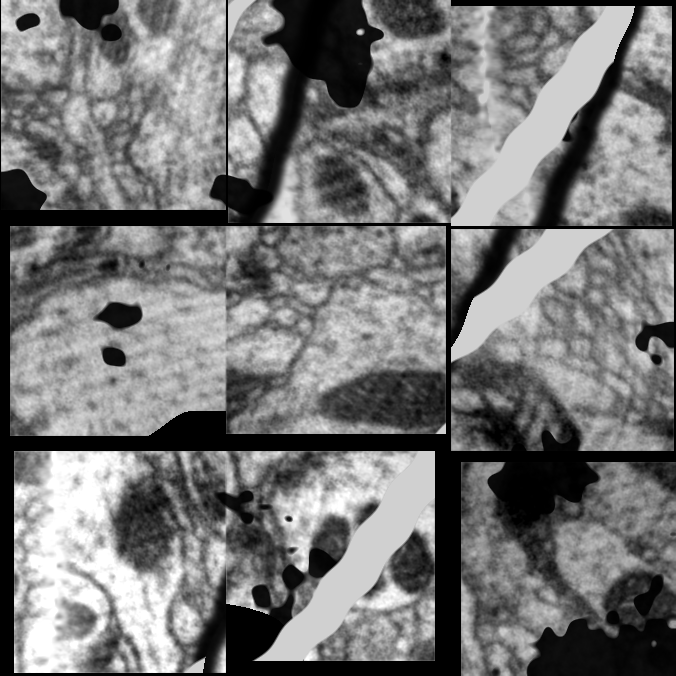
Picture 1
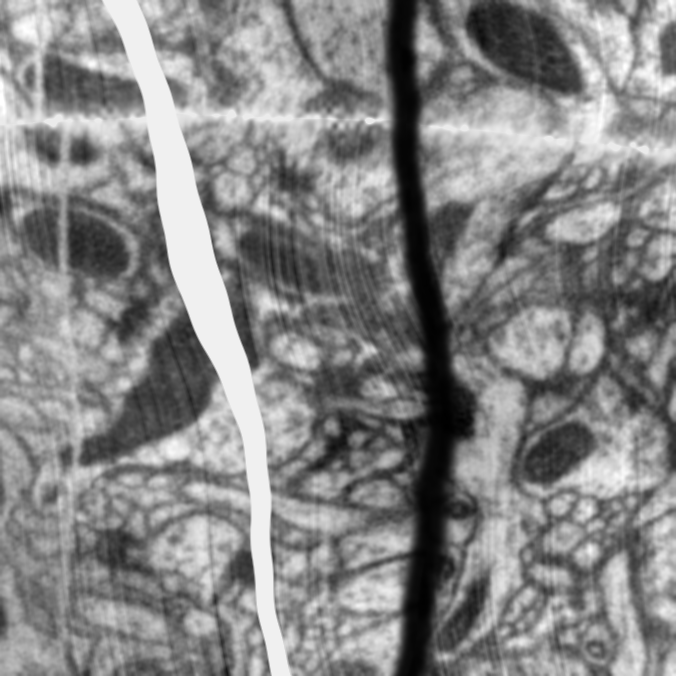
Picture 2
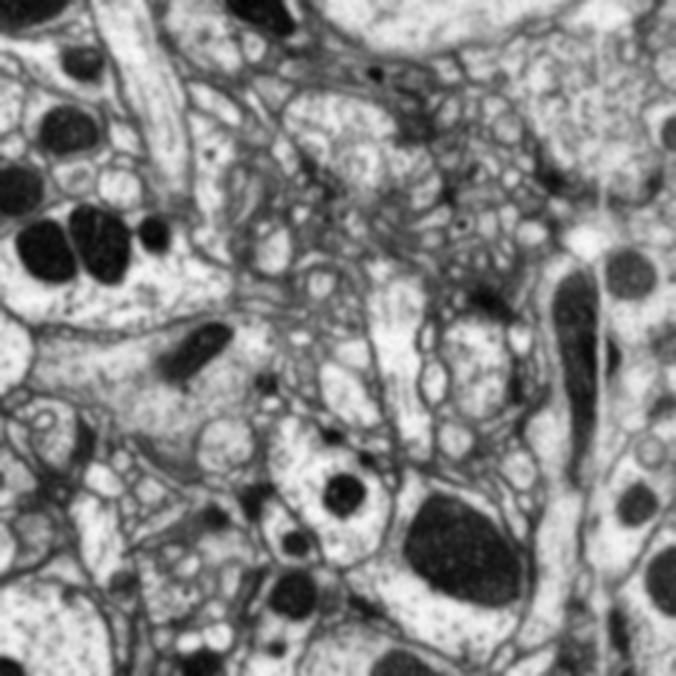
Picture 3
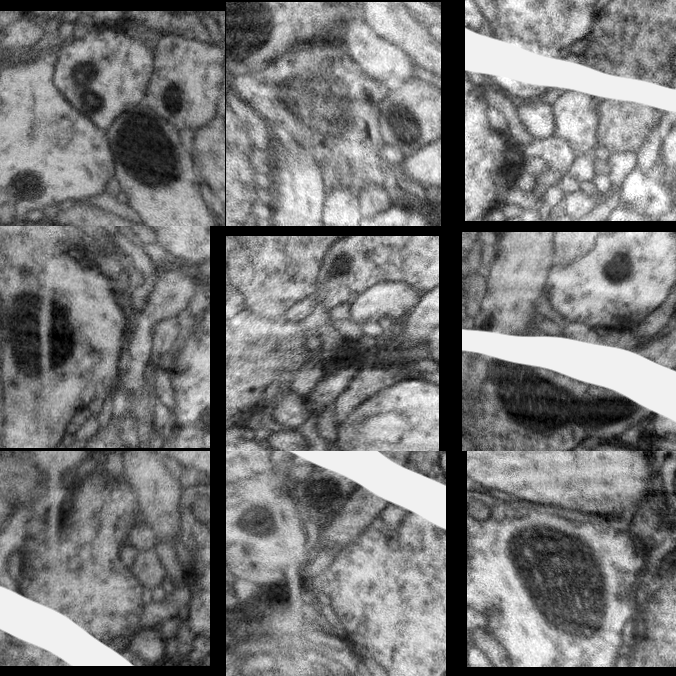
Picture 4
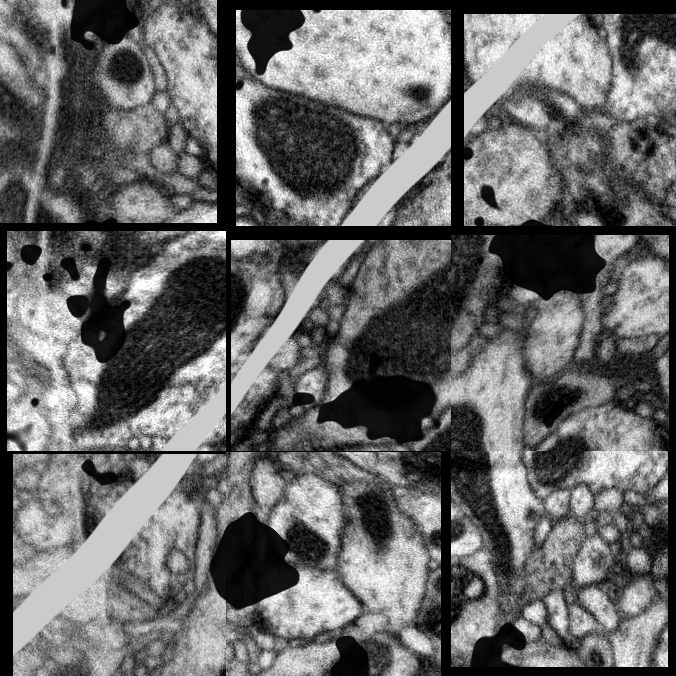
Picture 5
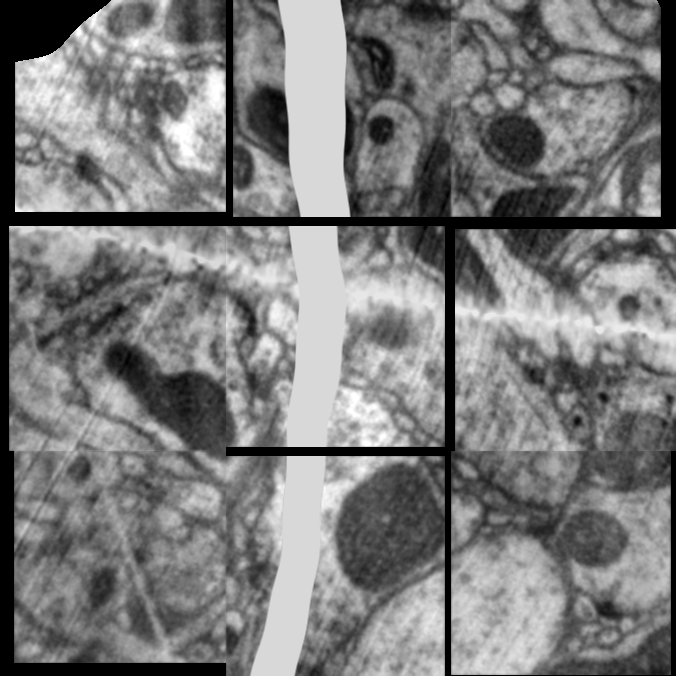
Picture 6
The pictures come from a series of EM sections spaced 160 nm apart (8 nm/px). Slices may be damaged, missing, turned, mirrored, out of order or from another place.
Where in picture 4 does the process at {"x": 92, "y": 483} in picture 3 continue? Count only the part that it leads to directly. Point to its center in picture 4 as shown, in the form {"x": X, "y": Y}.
{"x": 396, "y": 300}

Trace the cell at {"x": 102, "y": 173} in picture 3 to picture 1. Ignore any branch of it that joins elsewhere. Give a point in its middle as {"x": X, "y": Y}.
{"x": 241, "y": 142}

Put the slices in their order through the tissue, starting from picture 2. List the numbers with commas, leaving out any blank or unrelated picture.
2, 5, 6, 4, 1, 3

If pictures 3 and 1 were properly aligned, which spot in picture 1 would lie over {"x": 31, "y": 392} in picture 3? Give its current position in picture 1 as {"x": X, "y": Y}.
{"x": 242, "y": 413}

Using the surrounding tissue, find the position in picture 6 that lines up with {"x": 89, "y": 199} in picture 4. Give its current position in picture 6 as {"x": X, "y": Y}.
{"x": 203, "y": 64}

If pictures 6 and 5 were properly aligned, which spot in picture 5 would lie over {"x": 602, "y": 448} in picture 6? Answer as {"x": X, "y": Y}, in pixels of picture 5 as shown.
{"x": 542, "y": 170}

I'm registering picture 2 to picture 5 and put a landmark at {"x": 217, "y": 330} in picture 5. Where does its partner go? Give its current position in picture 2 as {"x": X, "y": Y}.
{"x": 261, "y": 338}

